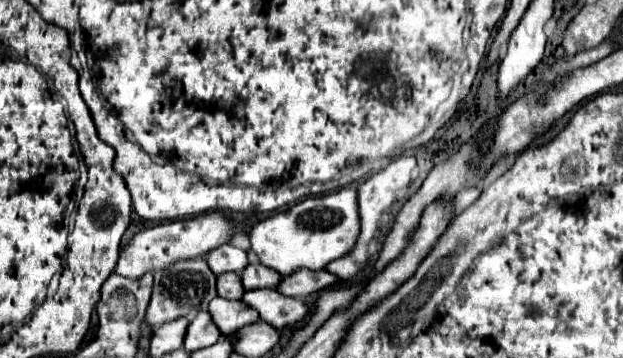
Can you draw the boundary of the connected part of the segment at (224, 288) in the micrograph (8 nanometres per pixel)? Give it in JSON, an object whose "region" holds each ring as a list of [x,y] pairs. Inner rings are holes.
{"region":[[[236,273],[218,275],[216,291],[218,291],[218,297],[224,297],[224,299],[240,299],[244,295],[244,287],[242,287],[240,275],[236,275]]]}

